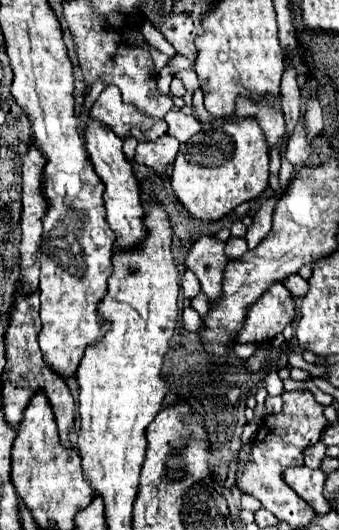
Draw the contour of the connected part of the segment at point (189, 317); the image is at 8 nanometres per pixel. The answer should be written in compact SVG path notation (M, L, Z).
M187 306L183 310L183 328L187 332L195 332L195 334L203 334L203 330L205 330L205 324L203 324L201 316L191 306Z

